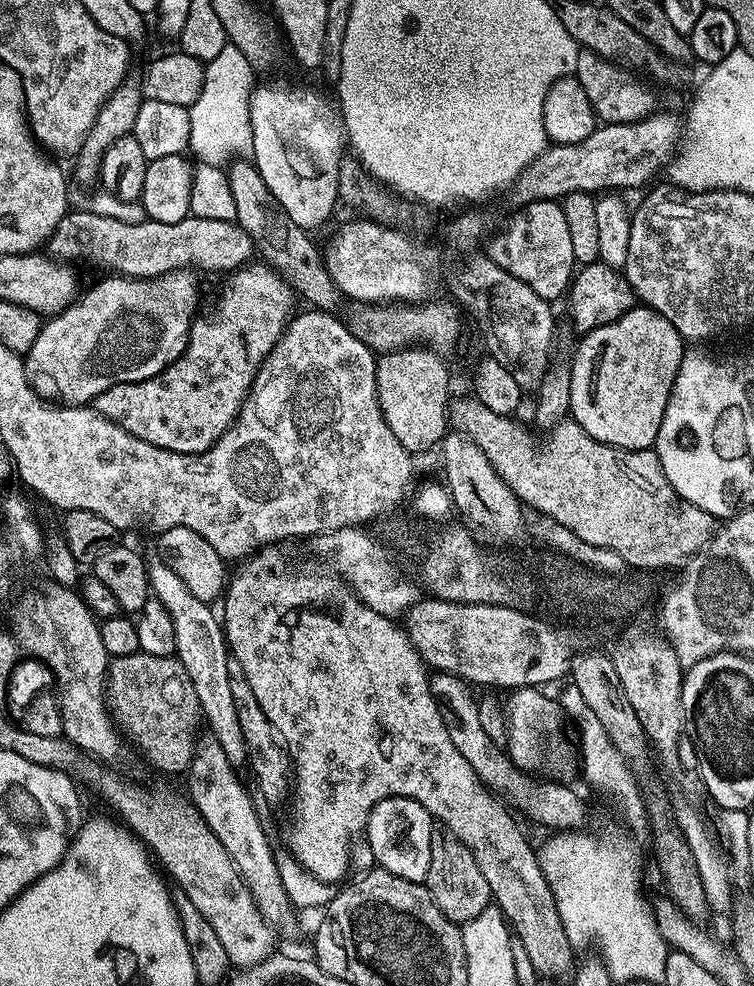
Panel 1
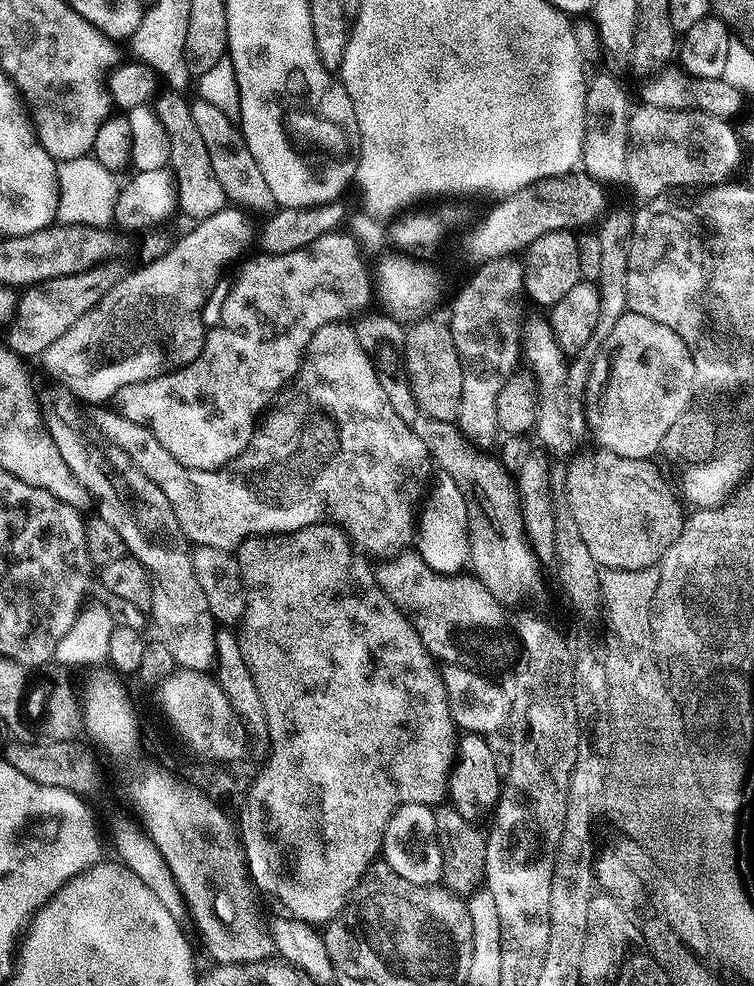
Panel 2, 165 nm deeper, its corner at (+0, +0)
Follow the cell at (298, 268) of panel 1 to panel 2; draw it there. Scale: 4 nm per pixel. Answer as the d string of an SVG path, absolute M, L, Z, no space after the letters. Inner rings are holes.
M199 98L193 99L190 105L195 127L203 139L203 144L206 145L206 150L209 151L214 178L225 191L226 200L249 213L275 209L277 203L274 194L270 194L270 186L266 186L266 178L262 178L262 170L258 170L258 162L254 154L250 154L246 138L240 133L233 117L222 114L218 106L210 106L210 102Z

